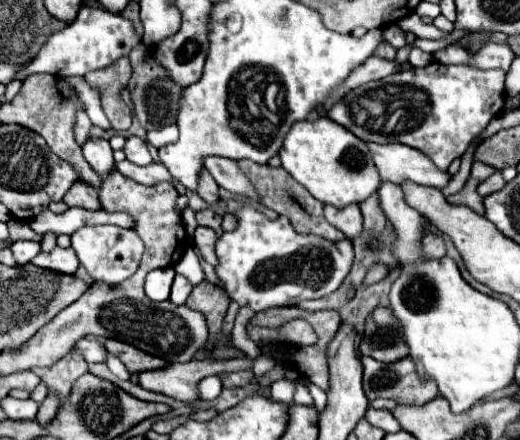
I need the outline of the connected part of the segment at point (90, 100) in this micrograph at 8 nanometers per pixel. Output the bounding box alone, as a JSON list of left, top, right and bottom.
[61,76,111,130]

